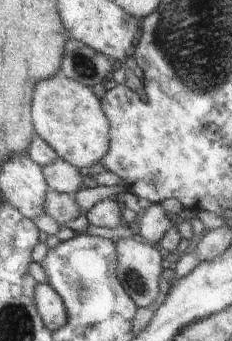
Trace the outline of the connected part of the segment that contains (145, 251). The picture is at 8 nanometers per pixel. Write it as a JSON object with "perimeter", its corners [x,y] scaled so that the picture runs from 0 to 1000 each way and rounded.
{"perimeter":[[[517,698],[491,716],[504,739],[504,812],[522,836],[599,900],[647,897],[681,862],[681,804],[698,792],[681,733],[655,727],[647,713],[599,710],[569,698]]]}

